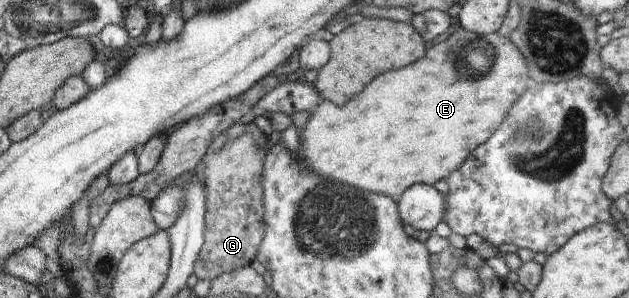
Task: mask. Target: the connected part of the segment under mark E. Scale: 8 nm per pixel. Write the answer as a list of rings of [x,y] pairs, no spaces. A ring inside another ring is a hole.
[[[460,27],[447,40],[428,44],[423,59],[378,75],[343,107],[322,99],[311,111],[303,132],[299,133],[304,160],[308,169],[321,177],[361,191],[389,195],[397,202],[411,185],[433,186],[461,167],[469,153],[497,131],[503,115],[509,113],[513,101],[517,103],[519,95],[527,89],[525,81],[525,57],[508,38],[499,33],[476,38],[472,32]]]

